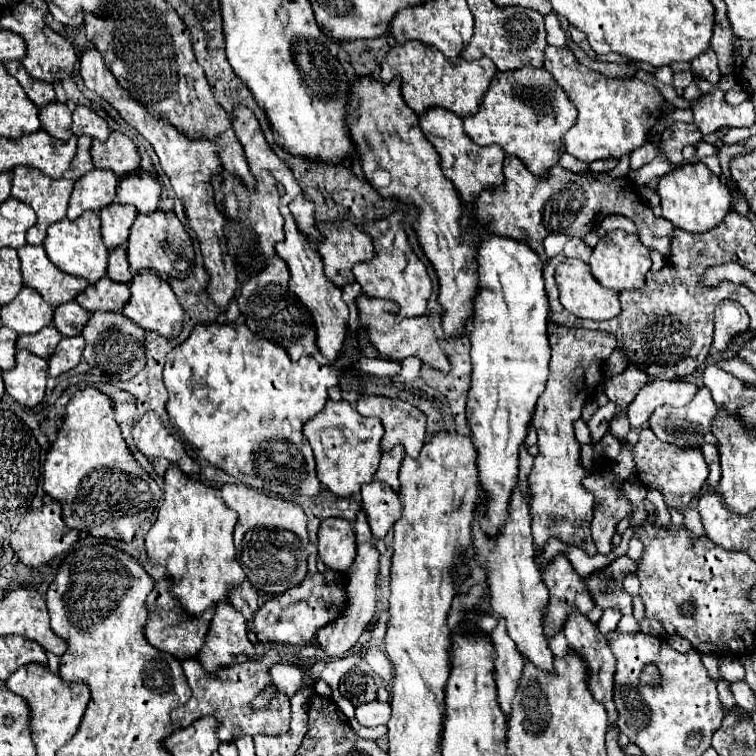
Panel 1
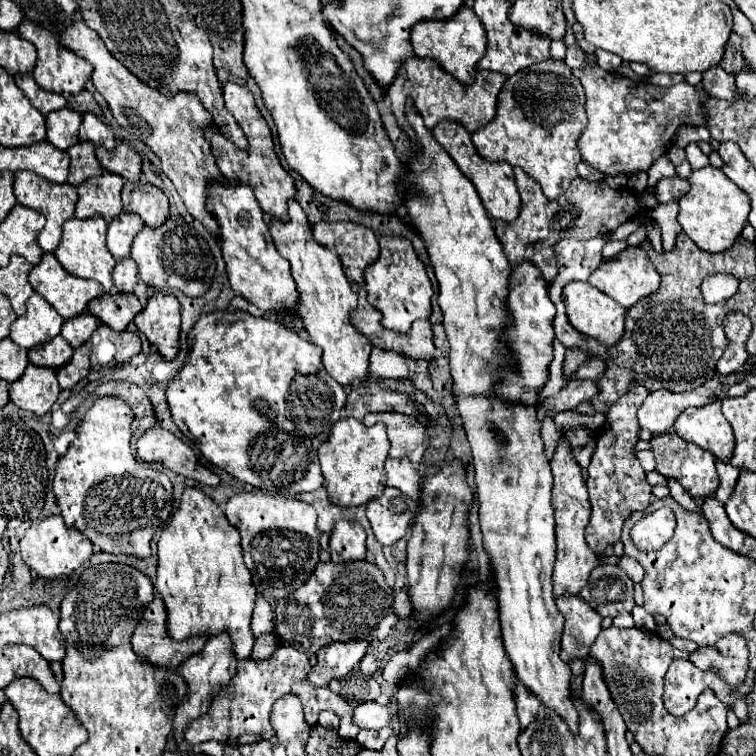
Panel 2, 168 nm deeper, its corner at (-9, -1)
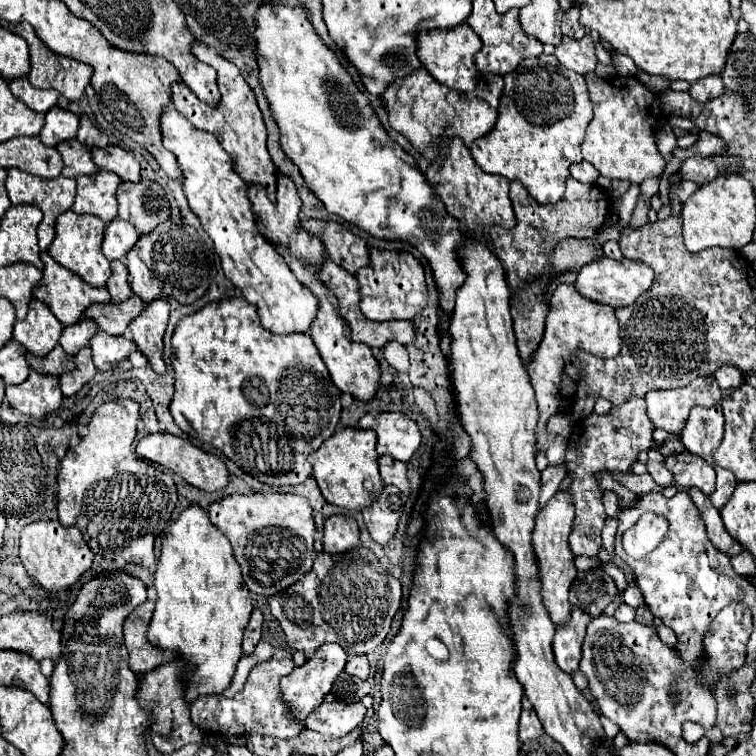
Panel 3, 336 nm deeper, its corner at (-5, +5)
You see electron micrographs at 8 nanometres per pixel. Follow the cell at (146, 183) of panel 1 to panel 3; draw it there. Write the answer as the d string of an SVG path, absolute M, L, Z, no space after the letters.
M139 181L139 183L121 183L117 189L119 201L119 217L135 225L139 235L151 233L159 223L169 217L167 205L161 199L161 187L155 181Z

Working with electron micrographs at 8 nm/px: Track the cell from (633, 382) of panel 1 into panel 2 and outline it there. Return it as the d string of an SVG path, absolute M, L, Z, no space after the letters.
M631 383L631 391L619 397L611 411L607 413L609 429L597 435L597 449L589 463L589 501L591 501L591 521L587 525L587 543L589 545L613 545L621 537L625 519L633 511L643 511L651 503L651 485L645 481L645 471L639 465L633 445L639 441L639 423L637 409L645 401L649 391L641 383Z

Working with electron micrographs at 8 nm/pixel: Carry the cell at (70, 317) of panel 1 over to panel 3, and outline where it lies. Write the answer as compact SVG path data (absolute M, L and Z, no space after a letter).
M83 317L79 323L63 329L61 339L59 339L59 345L63 347L63 351L65 351L69 357L75 357L75 353L79 353L79 349L89 347L89 341L91 341L91 337L97 333L97 329L99 329L99 327L95 325L95 321Z

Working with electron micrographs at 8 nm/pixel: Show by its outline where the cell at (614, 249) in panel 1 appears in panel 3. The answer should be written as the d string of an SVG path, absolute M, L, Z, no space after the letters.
M599 257L599 259L591 261L591 265L585 265L577 273L575 289L583 297L587 297L589 301L617 309L617 307L633 305L637 301L637 297L651 287L651 283L653 283L653 271L647 265L641 265L637 261L631 261L631 259L615 261L615 259L609 259L609 257Z

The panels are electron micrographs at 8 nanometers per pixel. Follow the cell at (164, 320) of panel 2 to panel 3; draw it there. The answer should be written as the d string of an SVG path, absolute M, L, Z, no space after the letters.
M155 299L129 325L135 345L149 359L153 371L159 375L165 373L165 363L161 353L163 353L163 333L167 329L167 321L169 321L169 301Z

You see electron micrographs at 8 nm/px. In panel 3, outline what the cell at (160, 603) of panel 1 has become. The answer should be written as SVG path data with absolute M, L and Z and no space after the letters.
M145 601L143 605L139 605L125 621L125 647L129 651L129 665L131 671L137 675L145 675L153 669L157 669L163 663L169 663L175 659L173 653L157 649L155 645L151 645L147 641L147 625L149 619L155 611L155 603L153 601Z

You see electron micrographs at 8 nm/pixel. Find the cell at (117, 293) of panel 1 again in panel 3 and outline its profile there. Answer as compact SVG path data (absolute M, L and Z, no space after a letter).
M129 297L123 303L107 303L107 305L91 305L85 311L85 317L93 319L101 331L109 335L123 335L131 319L135 319L143 311L143 301L139 297Z

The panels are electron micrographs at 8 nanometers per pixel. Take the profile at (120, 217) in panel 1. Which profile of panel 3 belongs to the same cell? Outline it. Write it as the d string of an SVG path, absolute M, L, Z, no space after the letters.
M113 219L107 227L105 227L105 239L103 239L103 255L109 261L115 259L123 259L133 245L139 241L139 233L135 231L133 225L129 225L127 221L121 219Z

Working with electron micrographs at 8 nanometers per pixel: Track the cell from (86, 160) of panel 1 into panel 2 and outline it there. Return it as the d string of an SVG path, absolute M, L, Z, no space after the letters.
M79 141L73 147L67 149L71 157L71 171L69 171L69 183L71 185L81 185L85 179L101 175L103 167L99 167L99 161L95 157L95 145L87 141Z

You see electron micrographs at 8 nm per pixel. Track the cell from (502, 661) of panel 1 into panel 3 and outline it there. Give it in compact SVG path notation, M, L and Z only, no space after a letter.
M525 697L523 699L523 713L521 713L521 721L519 721L519 739L521 739L521 743L525 743L525 741L539 739L541 735L543 735L543 727L537 719L537 713L535 713L533 705Z

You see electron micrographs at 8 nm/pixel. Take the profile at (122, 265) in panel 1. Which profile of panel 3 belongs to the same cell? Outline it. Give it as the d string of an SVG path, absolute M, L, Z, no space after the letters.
M121 261L111 263L111 279L107 281L107 291L111 293L111 303L123 303L131 297L131 287L127 283L127 267Z

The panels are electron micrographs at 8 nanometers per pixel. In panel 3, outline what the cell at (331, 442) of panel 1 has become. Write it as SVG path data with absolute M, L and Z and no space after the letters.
M357 427L337 429L315 453L311 453L309 463L313 465L313 477L327 499L327 503L343 509L365 509L383 491L383 479L377 469L377 435L373 431L361 431Z

